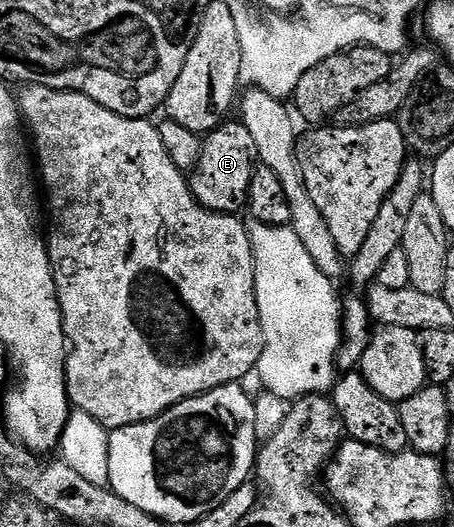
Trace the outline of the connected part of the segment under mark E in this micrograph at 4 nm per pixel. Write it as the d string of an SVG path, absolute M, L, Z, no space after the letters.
M224 121L213 131L206 132L201 149L201 161L190 172L189 182L193 197L207 211L222 215L239 215L246 208L249 181L257 166L253 137L242 121Z

